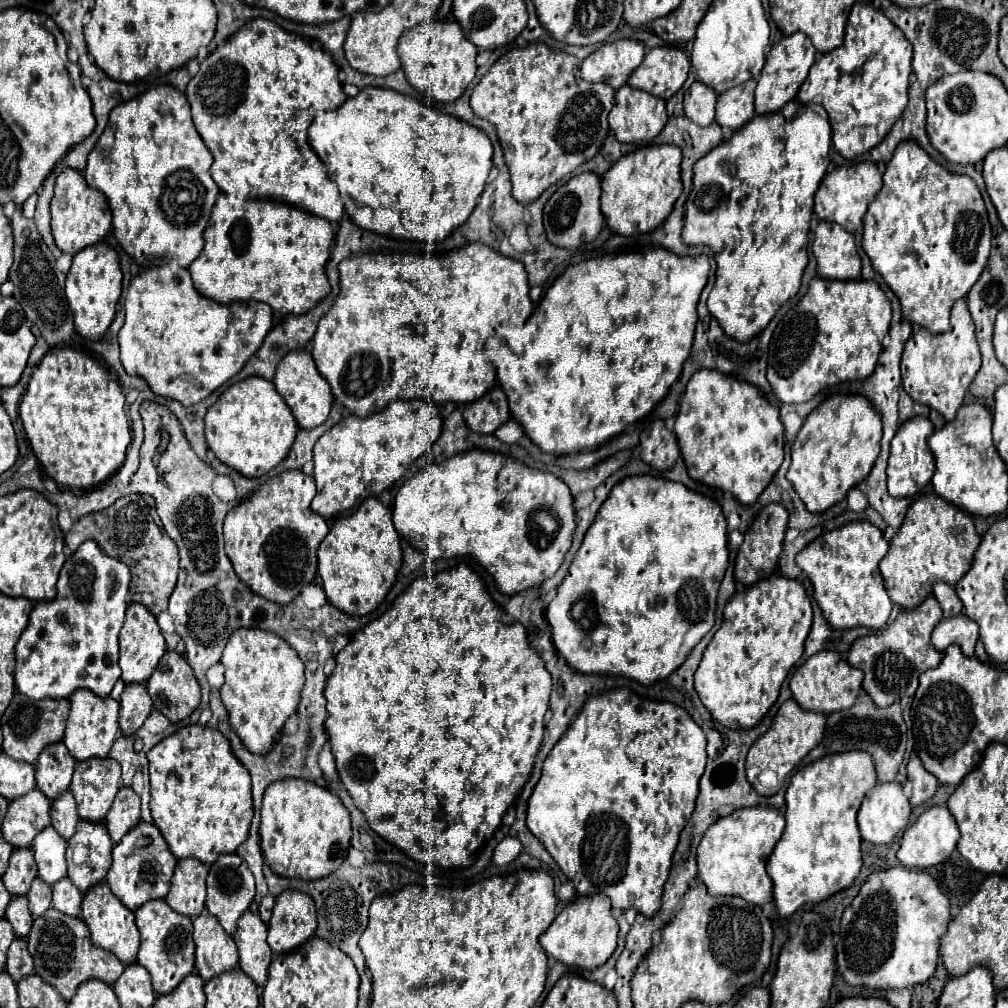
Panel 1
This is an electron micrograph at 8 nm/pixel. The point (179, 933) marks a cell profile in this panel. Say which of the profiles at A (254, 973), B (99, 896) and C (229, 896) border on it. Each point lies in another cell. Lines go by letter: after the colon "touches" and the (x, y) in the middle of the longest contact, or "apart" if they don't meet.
A: apart
B: touches (139, 935)
C: apart

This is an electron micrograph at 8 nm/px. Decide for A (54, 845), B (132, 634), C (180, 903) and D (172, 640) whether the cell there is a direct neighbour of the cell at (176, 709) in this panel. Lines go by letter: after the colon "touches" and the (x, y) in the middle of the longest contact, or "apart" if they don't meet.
A: apart
B: touches (156, 667)
C: apart
D: touches (176, 651)

